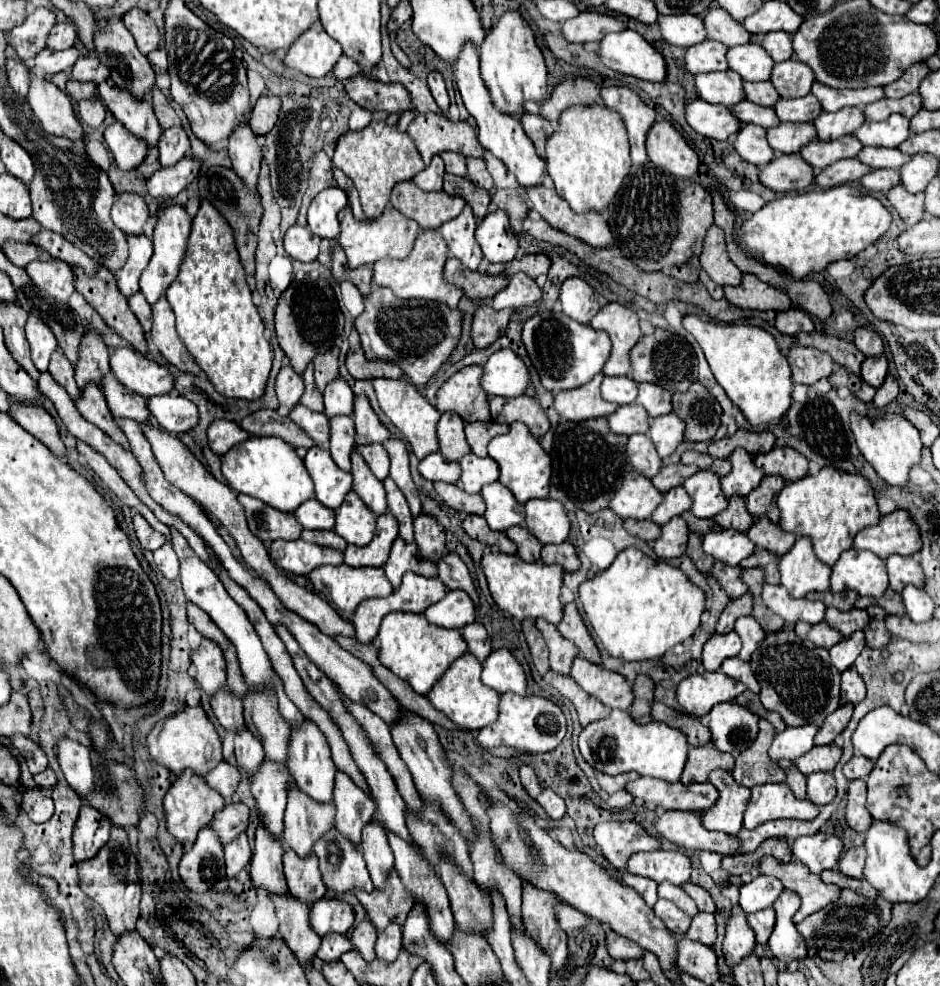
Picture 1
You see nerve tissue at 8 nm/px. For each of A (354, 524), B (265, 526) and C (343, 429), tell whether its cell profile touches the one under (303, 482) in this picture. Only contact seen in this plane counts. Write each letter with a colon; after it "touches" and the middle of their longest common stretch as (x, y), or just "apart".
A: apart
B: touches (265, 502)
C: apart

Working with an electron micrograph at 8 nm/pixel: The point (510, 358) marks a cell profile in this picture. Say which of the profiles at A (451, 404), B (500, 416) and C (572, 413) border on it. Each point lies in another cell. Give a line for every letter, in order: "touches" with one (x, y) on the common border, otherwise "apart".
A: touches (480, 383)
B: touches (507, 396)
C: apart

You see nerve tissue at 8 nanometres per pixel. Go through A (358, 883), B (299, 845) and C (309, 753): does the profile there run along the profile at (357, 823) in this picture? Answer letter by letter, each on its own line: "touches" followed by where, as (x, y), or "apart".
A: touches (346, 838)
B: touches (335, 813)
C: touches (334, 785)

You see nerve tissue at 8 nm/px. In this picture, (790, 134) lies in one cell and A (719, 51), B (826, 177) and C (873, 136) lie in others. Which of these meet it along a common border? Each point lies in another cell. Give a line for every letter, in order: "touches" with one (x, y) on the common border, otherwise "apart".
A: apart
B: apart
C: apart

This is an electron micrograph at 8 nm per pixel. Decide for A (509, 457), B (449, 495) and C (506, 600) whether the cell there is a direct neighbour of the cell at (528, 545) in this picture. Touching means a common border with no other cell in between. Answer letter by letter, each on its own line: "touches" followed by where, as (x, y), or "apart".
A: apart
B: apart
C: touches (525, 560)

